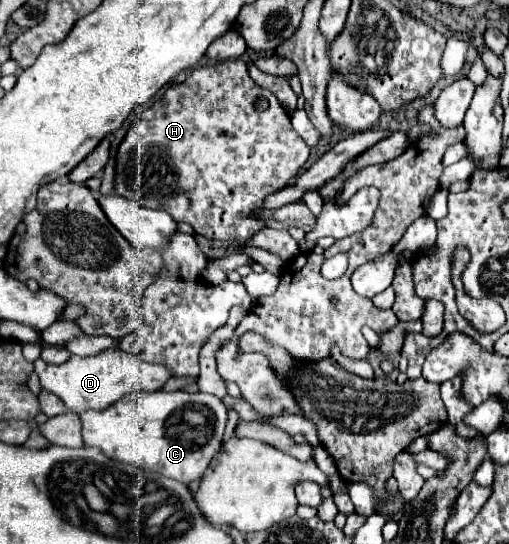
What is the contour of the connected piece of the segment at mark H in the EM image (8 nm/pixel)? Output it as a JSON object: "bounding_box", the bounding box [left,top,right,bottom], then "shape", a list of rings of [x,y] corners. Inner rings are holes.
{"bounding_box":[116,58,310,244],"shape":[[[242,58],[204,64],[192,70],[184,82],[170,86],[164,96],[134,122],[118,150],[116,192],[144,208],[164,210],[176,222],[188,222],[196,234],[242,244],[264,226],[250,218],[254,210],[262,208],[264,196],[284,188],[298,174],[309,155],[310,148],[292,128],[286,108],[270,90],[254,84]],[[256,96],[264,96],[270,108],[264,112],[256,110]]]}

